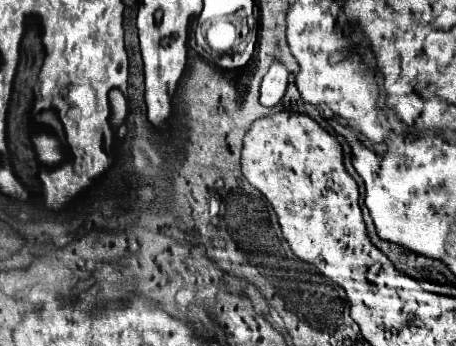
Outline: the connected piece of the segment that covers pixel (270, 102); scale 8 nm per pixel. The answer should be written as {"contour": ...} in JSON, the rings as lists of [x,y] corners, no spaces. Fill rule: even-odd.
{"contour":[[[273,62],[273,66],[267,70],[263,82],[261,82],[261,96],[259,102],[263,106],[277,106],[283,98],[287,88],[287,68],[279,62]]]}

